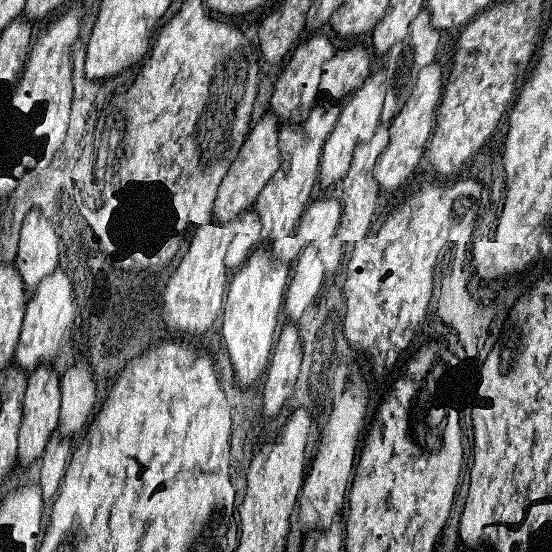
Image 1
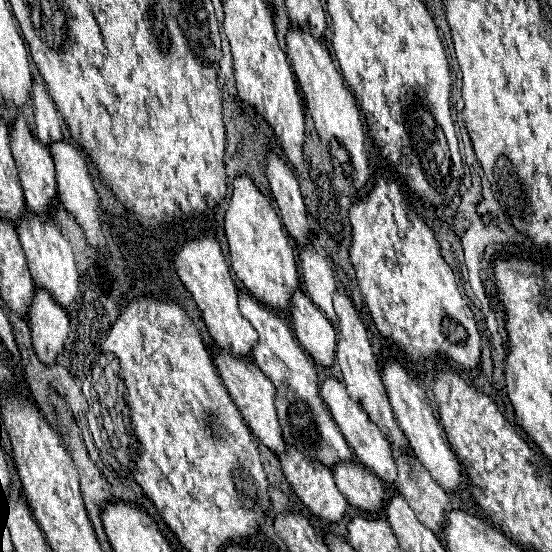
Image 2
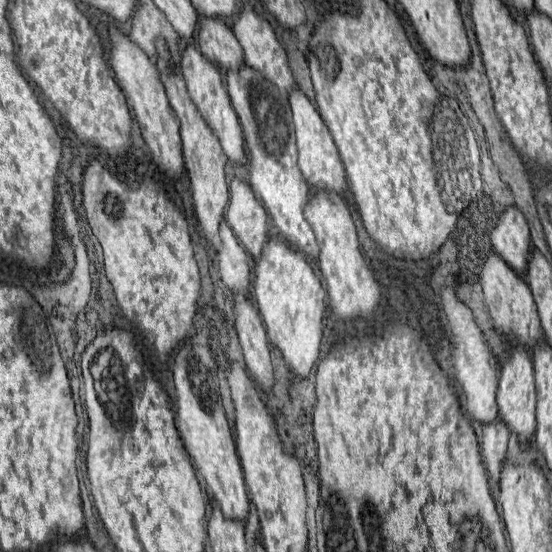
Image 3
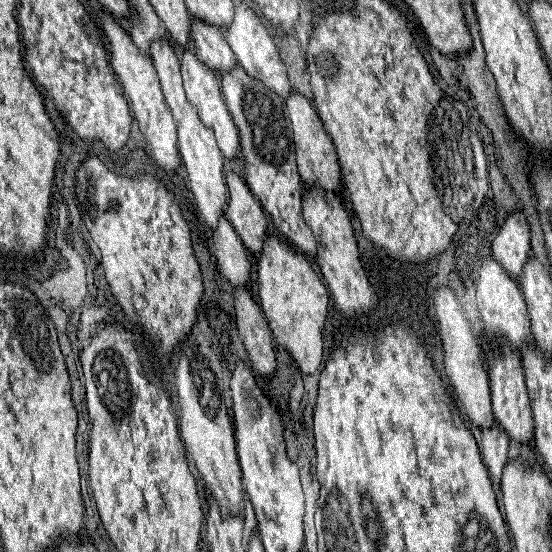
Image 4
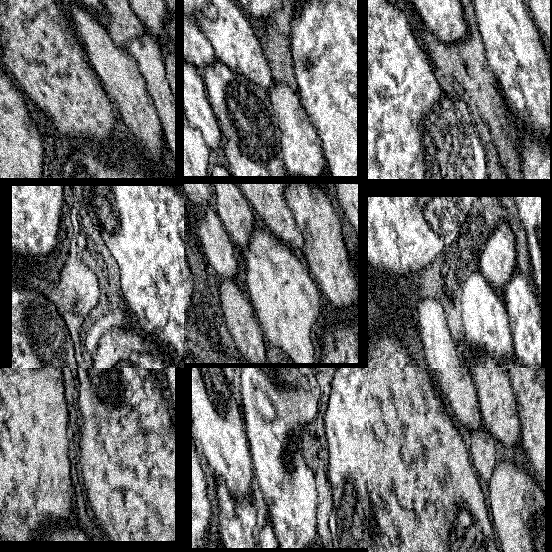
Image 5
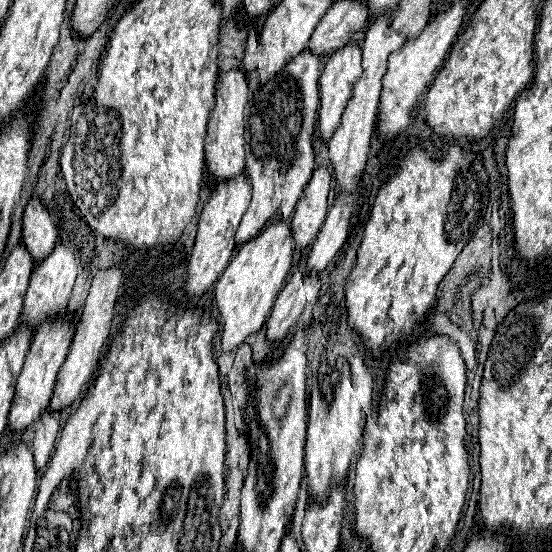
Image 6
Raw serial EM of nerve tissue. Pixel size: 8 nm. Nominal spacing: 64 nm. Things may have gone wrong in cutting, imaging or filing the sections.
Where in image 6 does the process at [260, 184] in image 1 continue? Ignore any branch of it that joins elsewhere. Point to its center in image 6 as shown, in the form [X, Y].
[224, 153]

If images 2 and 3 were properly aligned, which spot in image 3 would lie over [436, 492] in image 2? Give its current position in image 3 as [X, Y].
[140, 41]

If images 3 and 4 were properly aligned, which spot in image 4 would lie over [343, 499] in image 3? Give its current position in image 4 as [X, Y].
[340, 497]

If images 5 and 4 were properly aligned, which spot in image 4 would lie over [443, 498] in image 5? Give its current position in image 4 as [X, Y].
[455, 496]

